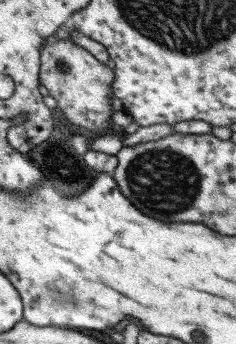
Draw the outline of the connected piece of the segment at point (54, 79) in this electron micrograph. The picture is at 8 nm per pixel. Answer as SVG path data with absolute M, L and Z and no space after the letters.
M69 39L54 40L45 44L40 50L39 80L49 91L49 95L57 101L57 107L65 118L89 132L106 135L112 132L111 86L115 80L115 72L105 64L101 64L83 47L77 46Z

